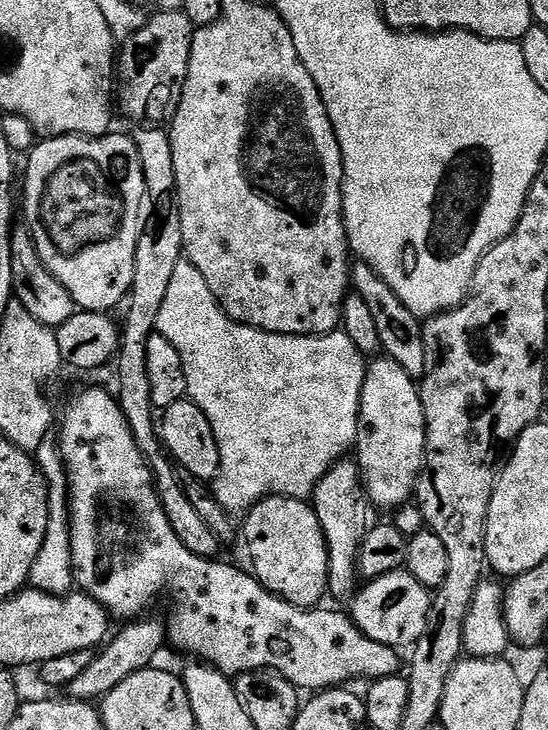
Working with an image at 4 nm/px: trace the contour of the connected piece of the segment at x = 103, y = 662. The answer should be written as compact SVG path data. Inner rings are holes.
M137 618L123 625L124 629L120 633L113 635L99 649L98 655L70 682L66 689L67 695L73 700L83 700L85 702L96 702L106 695L118 682L126 682L130 674L141 672L144 668L153 667L156 655L160 652L160 647L166 644L166 624L163 619L148 620L149 618Z

